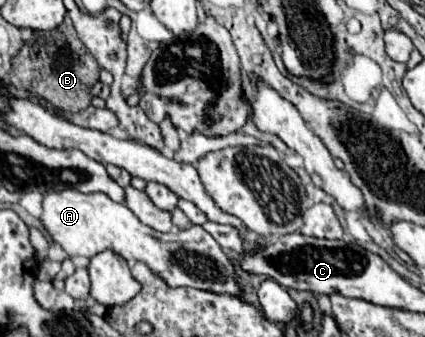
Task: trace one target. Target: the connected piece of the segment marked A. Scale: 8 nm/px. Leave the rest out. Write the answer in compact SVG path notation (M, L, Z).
M79 190L45 192L41 222L51 238L69 254L93 258L103 250L113 250L125 260L141 260L155 274L159 274L169 286L193 286L199 290L231 292L241 296L235 284L235 268L217 244L217 240L205 232L201 226L191 226L187 230L175 230L169 234L157 232L143 224L127 206L113 202L103 192L85 194Z

